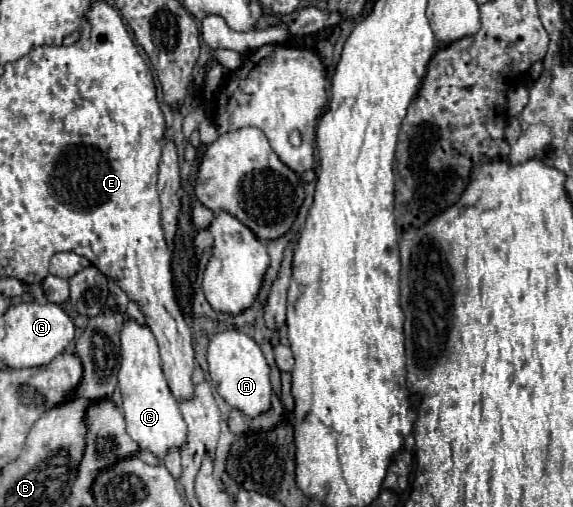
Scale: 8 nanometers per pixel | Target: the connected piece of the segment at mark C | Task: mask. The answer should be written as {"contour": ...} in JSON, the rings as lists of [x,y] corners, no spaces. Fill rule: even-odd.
{"contour":[[[126,321],[122,327],[122,363],[118,372],[118,384],[124,399],[124,419],[128,435],[138,443],[142,451],[164,459],[170,449],[180,449],[186,443],[186,423],[180,415],[178,401],[174,399],[166,377],[160,367],[158,343],[148,327],[140,327],[134,321]]]}

